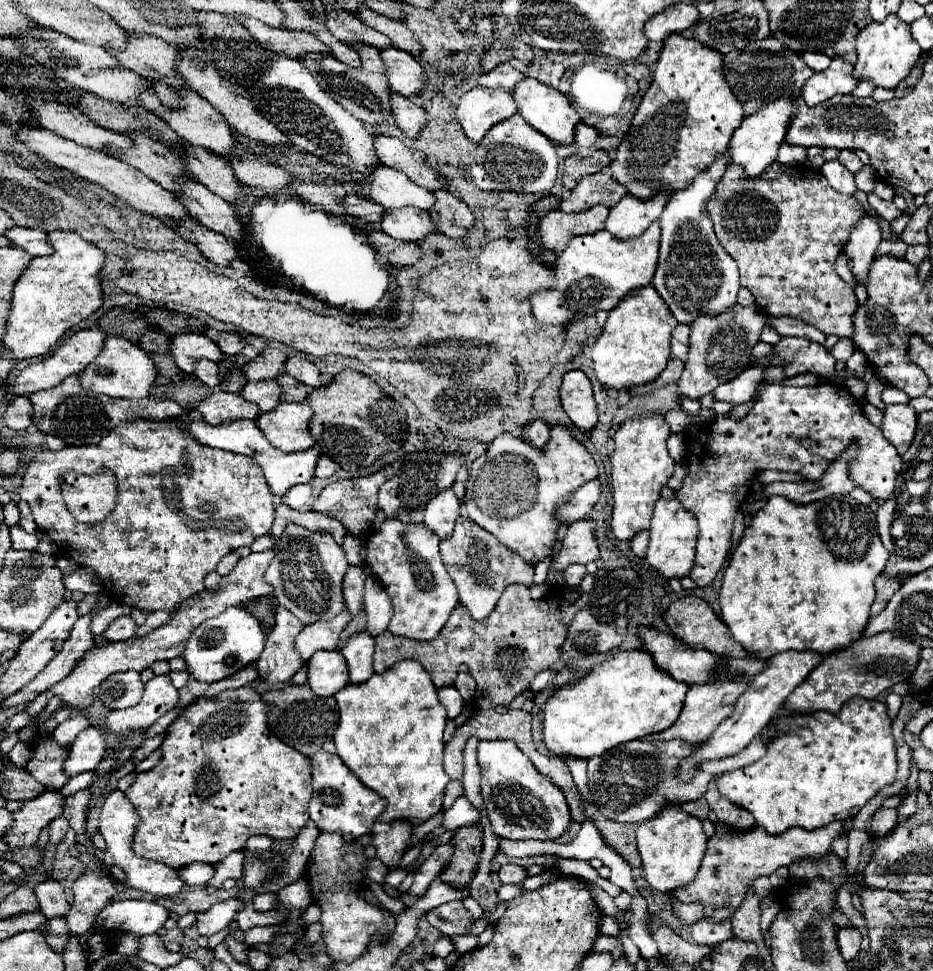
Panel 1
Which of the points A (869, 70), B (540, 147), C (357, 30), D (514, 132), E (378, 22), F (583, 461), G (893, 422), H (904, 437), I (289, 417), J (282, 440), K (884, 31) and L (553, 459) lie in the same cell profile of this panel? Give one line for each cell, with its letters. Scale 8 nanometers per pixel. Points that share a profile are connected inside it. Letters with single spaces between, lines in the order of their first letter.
A K
B D
C
E
F L
G H
I J

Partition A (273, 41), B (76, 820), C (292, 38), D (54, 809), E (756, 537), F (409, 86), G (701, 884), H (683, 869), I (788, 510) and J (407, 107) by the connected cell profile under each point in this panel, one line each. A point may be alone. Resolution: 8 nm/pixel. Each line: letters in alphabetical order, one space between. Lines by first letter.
A C
B
D
E I
F
G
H
J

